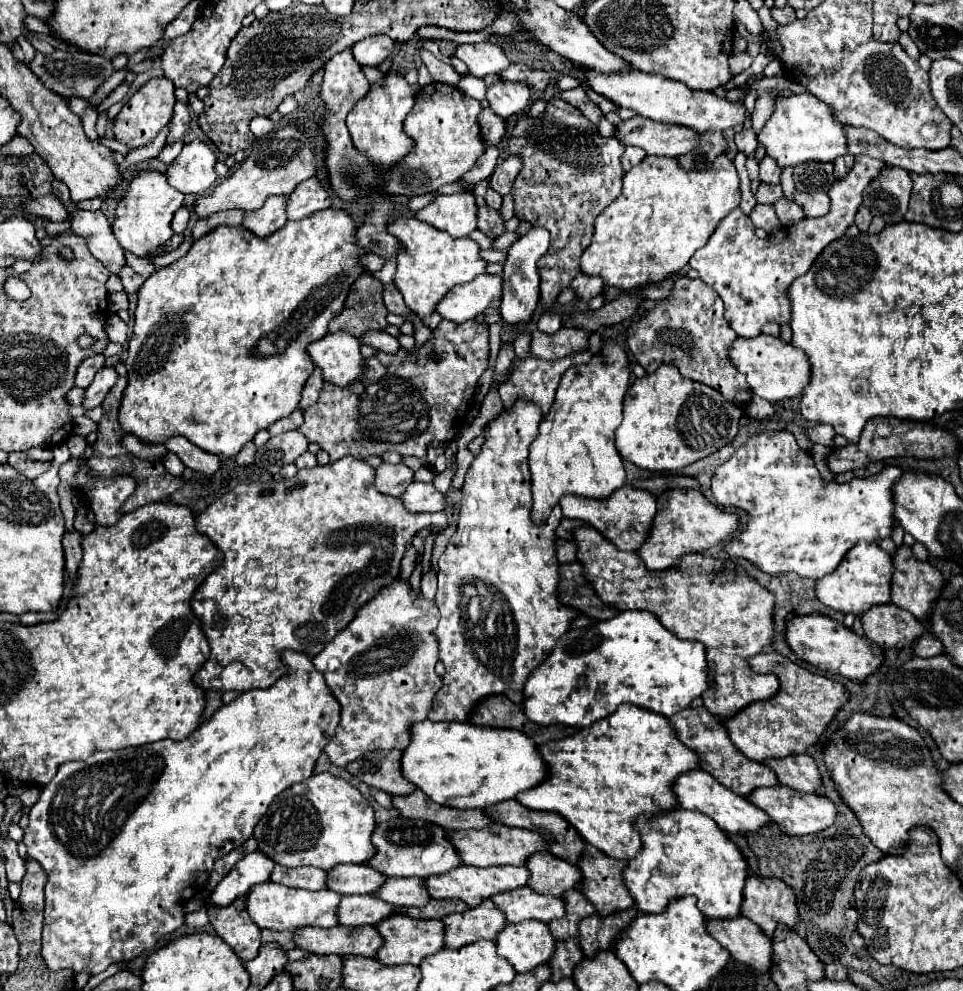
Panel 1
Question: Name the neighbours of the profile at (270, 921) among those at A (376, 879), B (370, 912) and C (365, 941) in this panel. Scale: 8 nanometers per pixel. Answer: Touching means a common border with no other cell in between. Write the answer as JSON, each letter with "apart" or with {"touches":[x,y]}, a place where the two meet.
{"A":{"touches":[335,891]},"B":{"touches":[337,910]},"C":{"touches":[316,926]}}

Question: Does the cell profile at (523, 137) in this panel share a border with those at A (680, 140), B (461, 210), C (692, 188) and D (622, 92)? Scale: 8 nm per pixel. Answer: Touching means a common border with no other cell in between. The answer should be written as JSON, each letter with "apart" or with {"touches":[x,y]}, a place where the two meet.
{"A":{"touches":[621,142]},"B":"apart","C":{"touches":[595,220]},"D":"apart"}

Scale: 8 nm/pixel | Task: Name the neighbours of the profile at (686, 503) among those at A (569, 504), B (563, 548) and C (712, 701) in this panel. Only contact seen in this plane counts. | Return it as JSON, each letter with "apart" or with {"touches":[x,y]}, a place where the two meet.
{"A":{"touches":[651,525]},"B":"apart","C":{"touches":[668,567]}}

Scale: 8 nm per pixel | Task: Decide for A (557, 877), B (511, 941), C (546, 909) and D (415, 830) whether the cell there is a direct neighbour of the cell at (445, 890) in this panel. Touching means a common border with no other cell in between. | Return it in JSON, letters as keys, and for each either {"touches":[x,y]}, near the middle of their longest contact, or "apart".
{"A":{"touches":[529,874]},"B":"apart","C":{"touches":[508,891]},"D":{"touches":[444,873]}}

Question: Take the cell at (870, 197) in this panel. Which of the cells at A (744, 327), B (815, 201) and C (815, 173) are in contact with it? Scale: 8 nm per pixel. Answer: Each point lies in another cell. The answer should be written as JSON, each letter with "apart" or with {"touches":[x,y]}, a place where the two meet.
{"A":{"touches":[871,182]},"B":"apart","C":"apart"}

